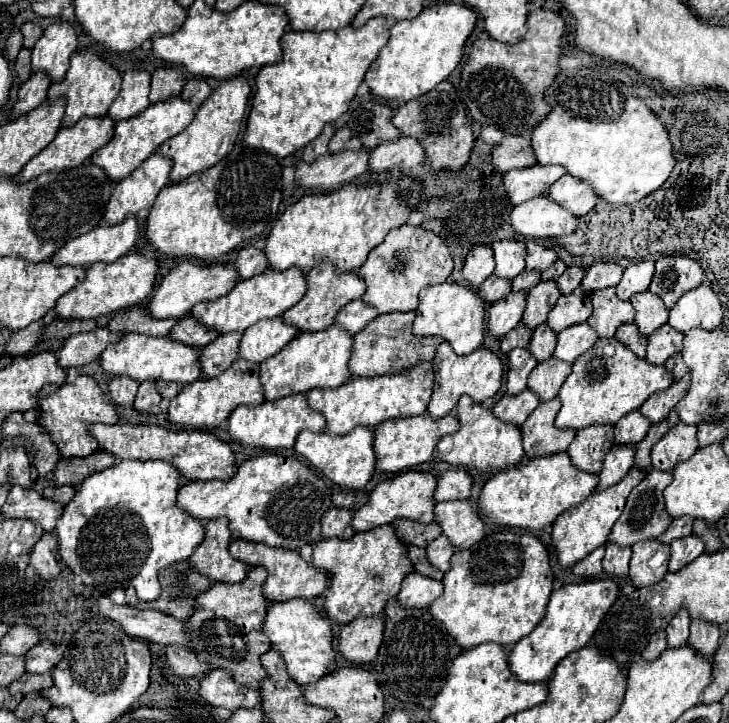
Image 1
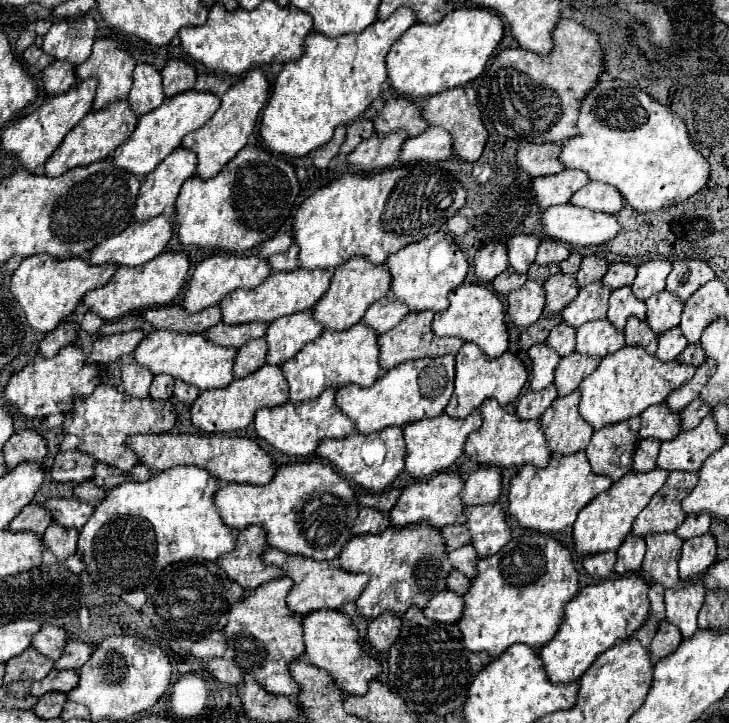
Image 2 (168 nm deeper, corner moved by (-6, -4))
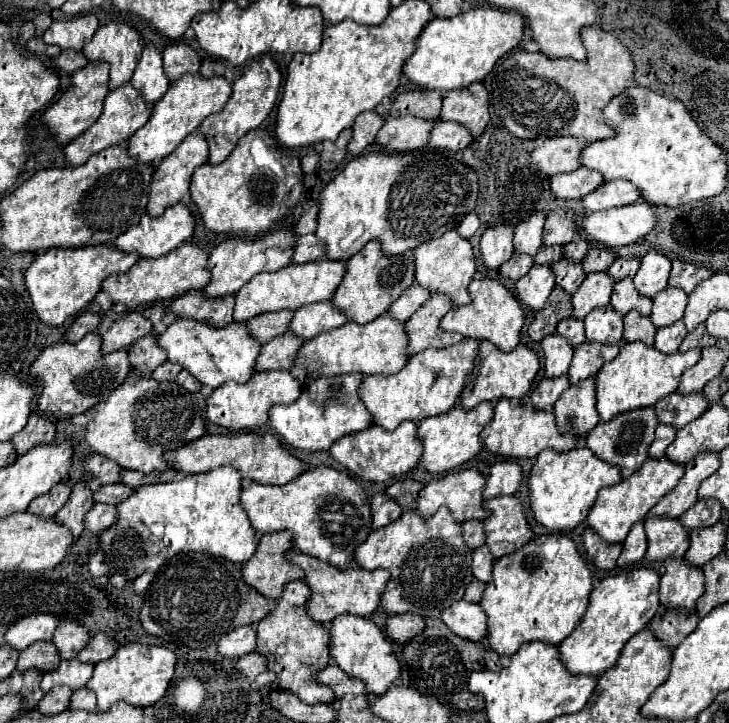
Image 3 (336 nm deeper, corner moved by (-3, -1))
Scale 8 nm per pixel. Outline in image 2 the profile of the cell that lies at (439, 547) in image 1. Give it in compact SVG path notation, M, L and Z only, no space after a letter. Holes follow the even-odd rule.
M472 544L468 546L462 546L458 550L452 550L450 552L450 558L452 558L452 566L460 572L464 572L468 578L476 578L478 570L476 570L476 562L478 562L478 554L474 550Z

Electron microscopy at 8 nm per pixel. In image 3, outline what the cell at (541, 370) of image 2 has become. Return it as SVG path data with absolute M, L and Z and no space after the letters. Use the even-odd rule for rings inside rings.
M549 335L541 341L541 349L545 355L545 377L559 377L567 373L573 347L561 335Z

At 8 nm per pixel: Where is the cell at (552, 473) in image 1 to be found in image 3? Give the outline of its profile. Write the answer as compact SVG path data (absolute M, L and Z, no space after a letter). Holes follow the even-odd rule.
M579 443L571 451L563 453L541 451L537 455L537 463L533 465L527 477L531 515L539 525L551 531L573 529L581 523L581 519L585 519L589 507L597 499L597 491L619 481L621 481L619 467L609 467L609 463L597 459L585 443Z

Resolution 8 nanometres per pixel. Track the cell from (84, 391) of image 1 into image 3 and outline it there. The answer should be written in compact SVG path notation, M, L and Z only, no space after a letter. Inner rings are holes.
M151 377L123 383L109 395L109 399L97 403L83 415L87 417L85 441L91 451L113 459L123 469L135 469L141 473L169 469L161 457L163 451L181 447L205 433L205 399L201 395L193 397L177 383L157 383Z

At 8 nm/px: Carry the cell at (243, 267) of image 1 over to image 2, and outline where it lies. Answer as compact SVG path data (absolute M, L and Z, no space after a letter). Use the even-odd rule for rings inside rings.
M292 244L286 252L270 256L268 262L274 270L296 270L298 268L298 250L300 248L296 244Z

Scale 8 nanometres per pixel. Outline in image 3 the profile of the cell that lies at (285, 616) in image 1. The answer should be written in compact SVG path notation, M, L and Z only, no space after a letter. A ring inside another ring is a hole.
M339 615L333 619L333 623L329 623L329 655L333 663L349 677L361 679L369 695L385 693L399 677L399 661L393 655L393 643L371 619L361 619L355 615Z

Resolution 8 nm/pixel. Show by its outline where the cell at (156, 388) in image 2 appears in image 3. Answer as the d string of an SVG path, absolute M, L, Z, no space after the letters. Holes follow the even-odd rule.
M163 363L163 365L159 365L159 367L153 371L151 377L155 377L159 383L161 383L161 381L173 381L173 379L179 375L179 371L181 371L179 365L175 365L175 363Z

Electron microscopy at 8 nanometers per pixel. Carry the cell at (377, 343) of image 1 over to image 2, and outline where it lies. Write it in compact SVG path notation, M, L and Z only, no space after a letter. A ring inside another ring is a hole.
M424 310L424 312L410 312L408 316L402 318L398 326L392 330L380 334L380 358L382 358L382 368L394 368L404 360L416 360L424 356L444 356L444 354L458 354L458 350L464 346L464 340L460 338L438 338L432 332L432 318L436 312Z

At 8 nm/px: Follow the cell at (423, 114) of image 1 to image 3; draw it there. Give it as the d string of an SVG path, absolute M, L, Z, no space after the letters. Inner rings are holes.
M473 83L471 87L449 91L443 97L439 119L465 125L473 139L477 139L489 123L489 101L483 83Z

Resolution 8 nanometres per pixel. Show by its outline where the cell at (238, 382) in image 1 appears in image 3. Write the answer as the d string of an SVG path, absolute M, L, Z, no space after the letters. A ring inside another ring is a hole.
M263 371L253 373L247 383L225 383L207 397L207 421L225 429L247 429L267 421L271 405L289 405L301 395L301 383L291 377L289 371Z

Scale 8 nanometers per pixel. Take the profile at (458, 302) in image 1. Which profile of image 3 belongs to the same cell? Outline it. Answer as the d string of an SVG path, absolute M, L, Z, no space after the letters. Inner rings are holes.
M473 279L469 283L469 295L471 295L471 303L451 309L441 319L441 329L457 331L469 339L479 339L479 341L487 339L501 351L515 349L519 343L519 333L521 333L523 321L525 321L525 313L523 313L519 301L515 299L515 295L505 285L501 285L499 281L493 281L493 279Z

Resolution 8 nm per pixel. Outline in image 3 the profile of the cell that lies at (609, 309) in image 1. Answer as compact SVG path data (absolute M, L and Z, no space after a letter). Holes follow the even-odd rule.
M633 279L615 281L613 293L611 293L613 311L617 311L619 315L627 315L629 311L639 311L641 315L649 315L651 313L651 305L653 305L651 299L641 295L633 287Z

